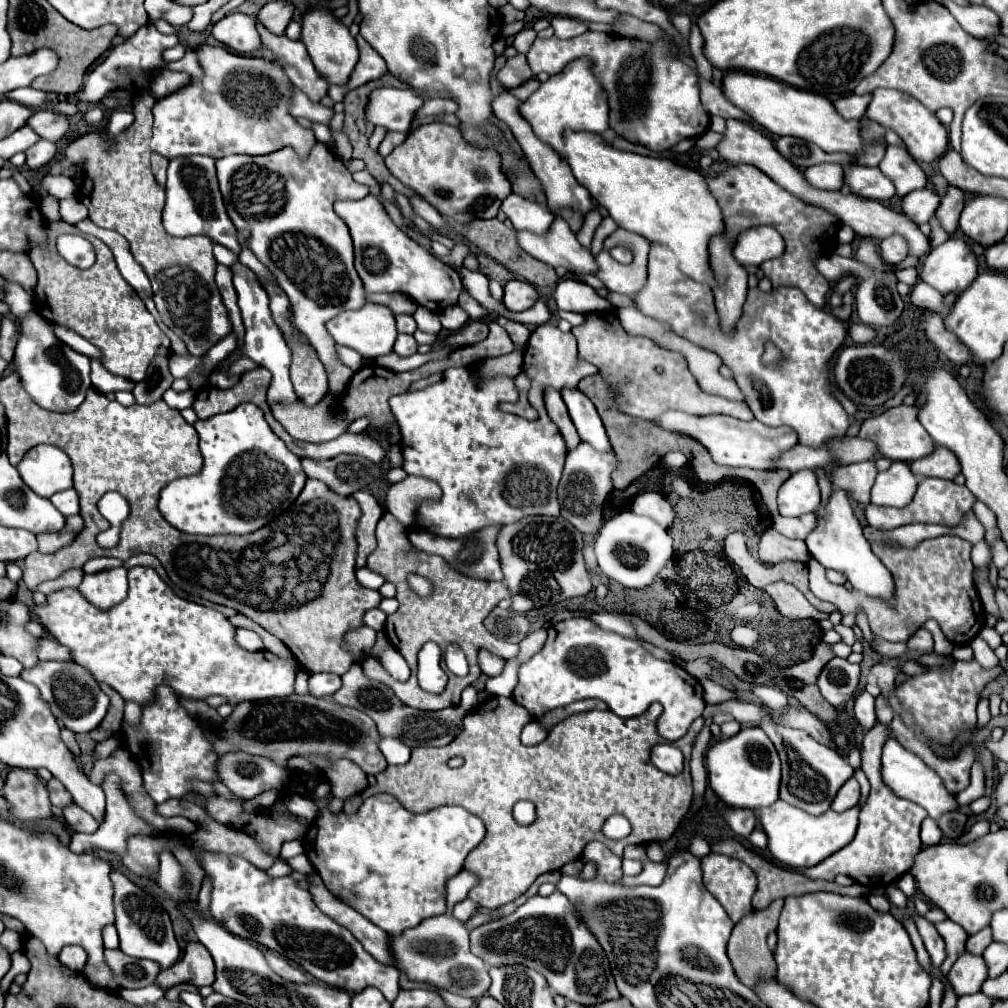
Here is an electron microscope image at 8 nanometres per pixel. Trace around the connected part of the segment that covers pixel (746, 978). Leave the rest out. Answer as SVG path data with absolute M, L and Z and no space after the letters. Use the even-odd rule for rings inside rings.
M775 900L775 902L771 902L769 908L751 912L745 918L741 918L741 922L737 922L731 932L731 938L727 944L727 956L735 968L737 978L749 988L755 988L763 980L777 980L775 960L767 948L767 936L777 930L777 920L779 920L781 910L783 910L783 900Z

